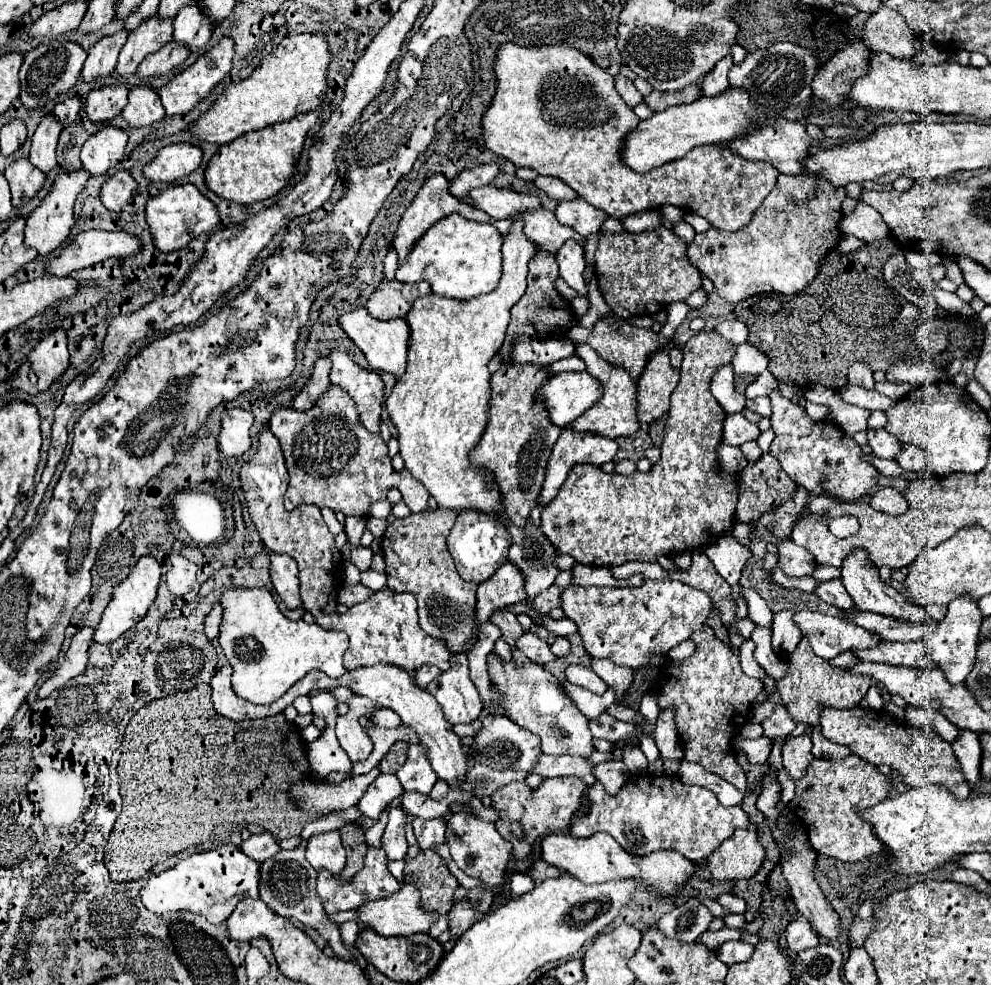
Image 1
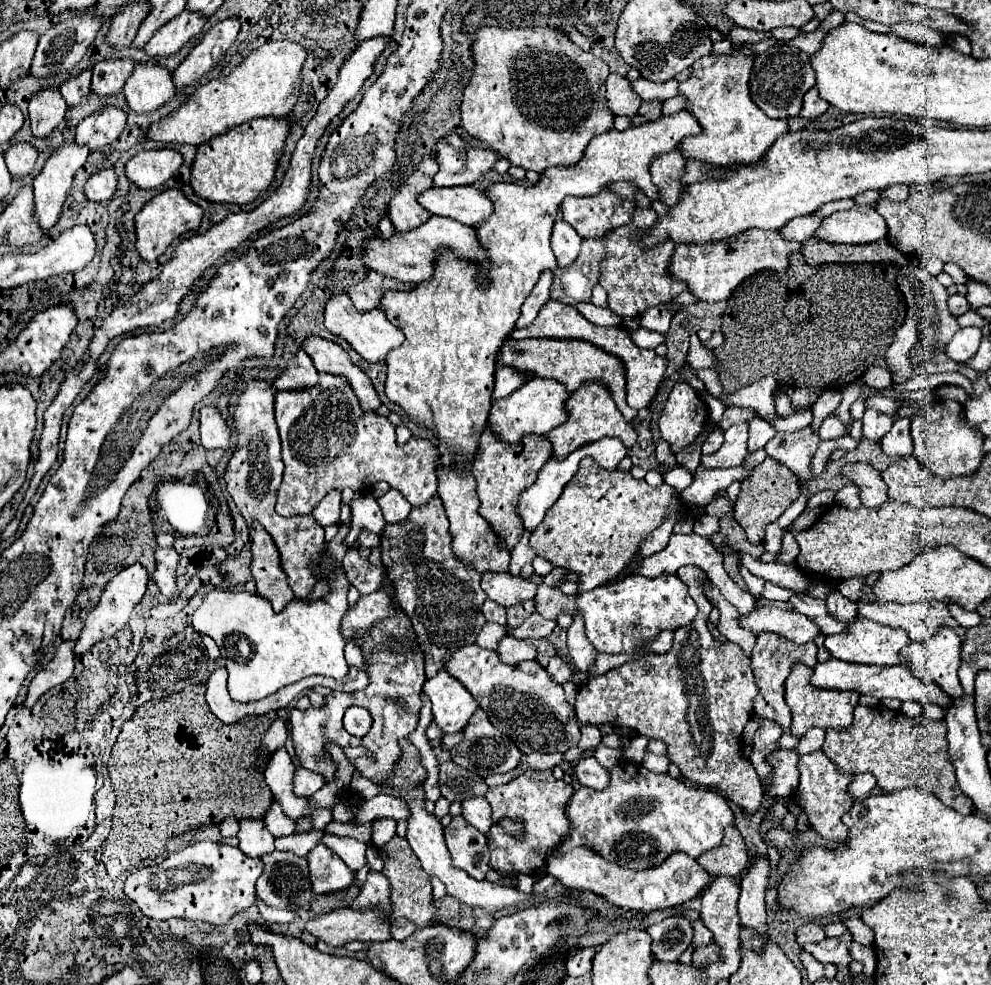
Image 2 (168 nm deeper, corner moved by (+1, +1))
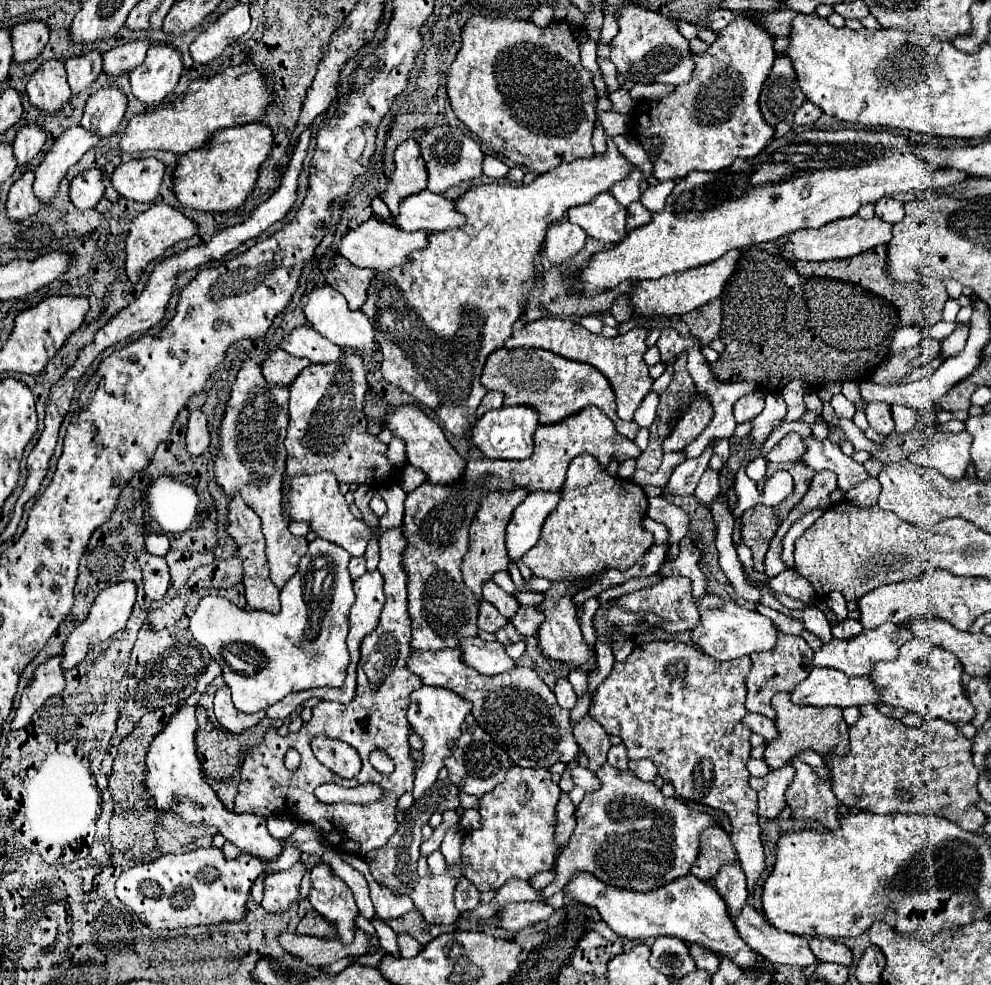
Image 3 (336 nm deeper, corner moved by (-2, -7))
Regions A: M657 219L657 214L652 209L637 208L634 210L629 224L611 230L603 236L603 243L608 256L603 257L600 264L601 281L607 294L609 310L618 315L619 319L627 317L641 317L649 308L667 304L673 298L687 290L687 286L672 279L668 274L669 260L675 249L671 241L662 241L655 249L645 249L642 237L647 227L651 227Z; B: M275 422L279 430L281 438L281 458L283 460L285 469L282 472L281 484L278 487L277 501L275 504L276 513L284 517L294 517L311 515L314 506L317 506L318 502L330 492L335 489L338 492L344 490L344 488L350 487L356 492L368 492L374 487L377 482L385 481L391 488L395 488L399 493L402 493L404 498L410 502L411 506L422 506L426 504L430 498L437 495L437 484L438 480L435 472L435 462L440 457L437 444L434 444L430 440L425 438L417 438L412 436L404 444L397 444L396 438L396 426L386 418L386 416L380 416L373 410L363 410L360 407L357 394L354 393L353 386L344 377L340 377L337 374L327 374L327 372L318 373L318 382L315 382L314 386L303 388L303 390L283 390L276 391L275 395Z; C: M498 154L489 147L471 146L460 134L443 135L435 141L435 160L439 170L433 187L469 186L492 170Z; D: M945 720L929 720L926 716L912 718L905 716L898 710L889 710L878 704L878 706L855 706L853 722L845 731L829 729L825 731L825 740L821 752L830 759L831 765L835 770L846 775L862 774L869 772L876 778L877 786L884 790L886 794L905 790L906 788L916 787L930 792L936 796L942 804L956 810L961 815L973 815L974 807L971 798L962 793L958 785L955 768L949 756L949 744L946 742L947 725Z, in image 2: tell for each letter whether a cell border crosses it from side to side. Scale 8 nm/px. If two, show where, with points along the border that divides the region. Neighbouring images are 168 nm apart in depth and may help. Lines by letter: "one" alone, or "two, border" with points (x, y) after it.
A: one
B: one
C: one
D: one

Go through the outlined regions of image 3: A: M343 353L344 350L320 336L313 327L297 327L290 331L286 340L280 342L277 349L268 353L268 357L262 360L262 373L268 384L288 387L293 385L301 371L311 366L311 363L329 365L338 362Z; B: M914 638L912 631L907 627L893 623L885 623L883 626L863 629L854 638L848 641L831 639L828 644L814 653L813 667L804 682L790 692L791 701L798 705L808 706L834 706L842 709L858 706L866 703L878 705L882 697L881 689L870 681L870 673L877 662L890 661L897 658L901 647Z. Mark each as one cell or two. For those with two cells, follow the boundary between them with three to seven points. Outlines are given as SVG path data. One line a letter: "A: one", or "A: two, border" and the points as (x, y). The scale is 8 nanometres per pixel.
A: two, border (278, 348), (280, 347), (286, 352), (299, 357), (307, 357), (312, 362)
B: two, border (814, 667), (824, 666), (826, 668), (840, 669), (852, 676), (867, 675), (869, 677)

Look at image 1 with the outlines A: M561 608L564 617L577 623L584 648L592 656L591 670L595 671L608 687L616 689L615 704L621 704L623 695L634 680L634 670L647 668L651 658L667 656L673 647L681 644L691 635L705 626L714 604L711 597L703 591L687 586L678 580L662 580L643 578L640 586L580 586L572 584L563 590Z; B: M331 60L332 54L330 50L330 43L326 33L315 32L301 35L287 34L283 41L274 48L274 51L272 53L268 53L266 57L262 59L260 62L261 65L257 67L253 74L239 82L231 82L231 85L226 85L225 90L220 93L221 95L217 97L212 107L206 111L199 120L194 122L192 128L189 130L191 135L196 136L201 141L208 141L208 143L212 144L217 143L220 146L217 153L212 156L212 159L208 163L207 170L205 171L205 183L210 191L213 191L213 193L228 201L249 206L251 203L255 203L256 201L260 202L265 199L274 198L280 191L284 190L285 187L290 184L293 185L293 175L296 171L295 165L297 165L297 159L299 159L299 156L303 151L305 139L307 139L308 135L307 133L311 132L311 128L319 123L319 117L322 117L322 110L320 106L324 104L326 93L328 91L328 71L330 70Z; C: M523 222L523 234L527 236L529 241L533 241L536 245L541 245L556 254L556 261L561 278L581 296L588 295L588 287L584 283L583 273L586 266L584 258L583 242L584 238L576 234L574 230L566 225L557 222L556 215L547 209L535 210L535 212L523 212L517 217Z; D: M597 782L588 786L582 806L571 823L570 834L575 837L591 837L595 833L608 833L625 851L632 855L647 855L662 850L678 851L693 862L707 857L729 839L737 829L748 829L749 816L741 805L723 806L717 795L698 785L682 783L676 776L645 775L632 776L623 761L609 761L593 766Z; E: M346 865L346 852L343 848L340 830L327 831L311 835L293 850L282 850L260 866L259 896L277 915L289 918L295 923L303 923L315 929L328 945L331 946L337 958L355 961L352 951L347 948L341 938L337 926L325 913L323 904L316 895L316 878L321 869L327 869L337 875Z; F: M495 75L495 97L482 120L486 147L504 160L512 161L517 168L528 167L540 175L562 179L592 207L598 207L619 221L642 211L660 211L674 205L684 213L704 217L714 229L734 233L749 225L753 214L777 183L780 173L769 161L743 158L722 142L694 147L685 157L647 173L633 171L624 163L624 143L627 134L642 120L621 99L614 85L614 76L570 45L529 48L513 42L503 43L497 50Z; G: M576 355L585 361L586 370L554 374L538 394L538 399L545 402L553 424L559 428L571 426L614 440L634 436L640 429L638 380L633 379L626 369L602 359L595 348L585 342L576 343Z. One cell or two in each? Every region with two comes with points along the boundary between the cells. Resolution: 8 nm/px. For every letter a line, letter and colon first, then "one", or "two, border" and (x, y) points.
A: two, border (592, 658), (608, 659), (616, 664), (630, 667), (633, 670)
B: two, border (319, 108), (296, 114), (288, 120), (274, 122), (257, 130), (245, 132), (220, 146)
C: two, border (581, 245), (574, 238), (569, 237), (555, 252)
D: two, border (631, 775), (622, 788), (614, 794), (608, 792), (597, 782)
E: two, border (307, 843), (305, 858), (318, 871)
F: one
G: two, border (585, 370), (592, 374), (602, 385), (602, 396), (570, 425)

